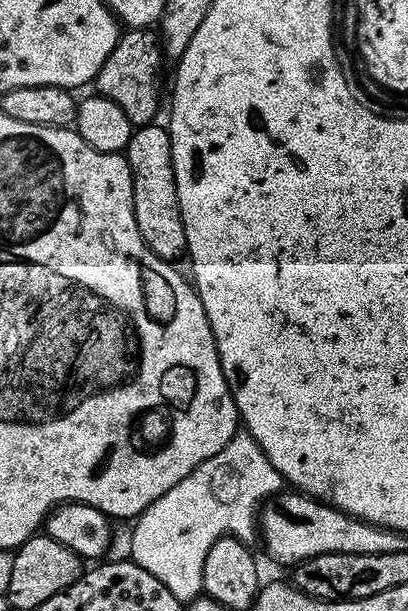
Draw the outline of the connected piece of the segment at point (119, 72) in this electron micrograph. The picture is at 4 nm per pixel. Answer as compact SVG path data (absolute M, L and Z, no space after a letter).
M131 27L123 30L116 41L116 49L108 53L108 61L100 69L100 73L94 78L93 86L97 94L108 97L108 101L116 101L124 113L128 113L128 121L135 127L147 127L155 122L154 114L158 111L158 78L162 75L162 63L164 64L164 43L157 30L149 27Z

